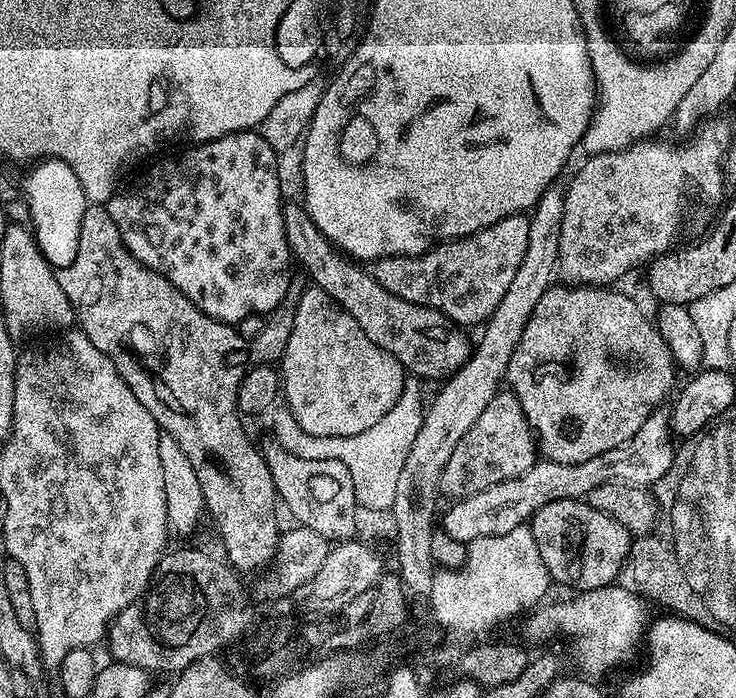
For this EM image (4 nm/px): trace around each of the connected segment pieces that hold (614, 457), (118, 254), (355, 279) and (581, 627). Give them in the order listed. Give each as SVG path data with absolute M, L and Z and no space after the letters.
M659 408L646 418L627 443L597 458L590 458L582 463L556 463L553 460L539 459L530 470L521 475L496 483L478 494L457 499L445 516L443 513L443 535L467 546L476 538L497 537L509 530L523 527L542 506L554 501L583 499L590 490L606 483L653 487L675 460L674 444L668 441L669 438L672 438L671 415L667 409Z
M89 206L85 210L77 257L70 266L59 269L56 276L73 306L79 331L103 352L118 348L118 342L122 344L124 340L128 340L130 344L134 342L134 346L150 364L150 368L146 370L150 370L150 376L154 376L154 380L164 388L160 404L168 408L170 414L192 412L192 424L184 426L186 434L178 434L178 446L182 446L182 454L190 458L194 474L198 474L204 507L207 515L212 515L212 520L220 531L227 563L240 574L264 568L267 564L269 567L282 535L282 528L276 525L278 497L274 478L264 461L264 453L257 445L256 448L252 445L252 440L244 429L245 421L238 406L238 386L242 386L242 378L246 378L246 374L254 366L275 365L283 358L286 342L290 342L290 334L294 331L294 314L298 310L298 304L292 304L292 296L282 298L282 302L267 317L262 334L257 334L255 338L245 340L242 344L240 333L233 325L223 324L202 314L202 310L198 310L198 306L194 306L194 302L190 302L190 298L186 298L186 294L182 294L182 290L174 287L165 276L138 262L138 258L134 258L134 254L126 250L122 234L118 234L118 226L114 226L114 218L110 218L107 207L104 206Z
M284 200L283 210L283 232L286 234L287 246L291 249L293 257L297 263L302 262L311 283L320 288L324 293L330 294L336 304L342 305L348 314L366 333L366 338L374 342L387 353L390 353L401 365L405 371L413 377L438 378L445 379L459 370L462 365L469 359L472 353L471 341L468 342L465 332L458 327L447 316L440 311L434 311L433 308L418 306L417 303L406 302L405 299L398 298L397 295L391 294L372 275L365 267L346 259L335 245L332 245L309 218L308 211L305 210L301 201Z
M619 586L595 588L573 597L573 600L564 600L549 608L537 607L527 617L528 636L532 640L548 640L551 636L564 635L572 643L572 656L584 671L581 673L592 678L604 676L614 671L627 658L628 652L634 651L639 644L641 647L650 623L649 605L643 596L635 596Z

